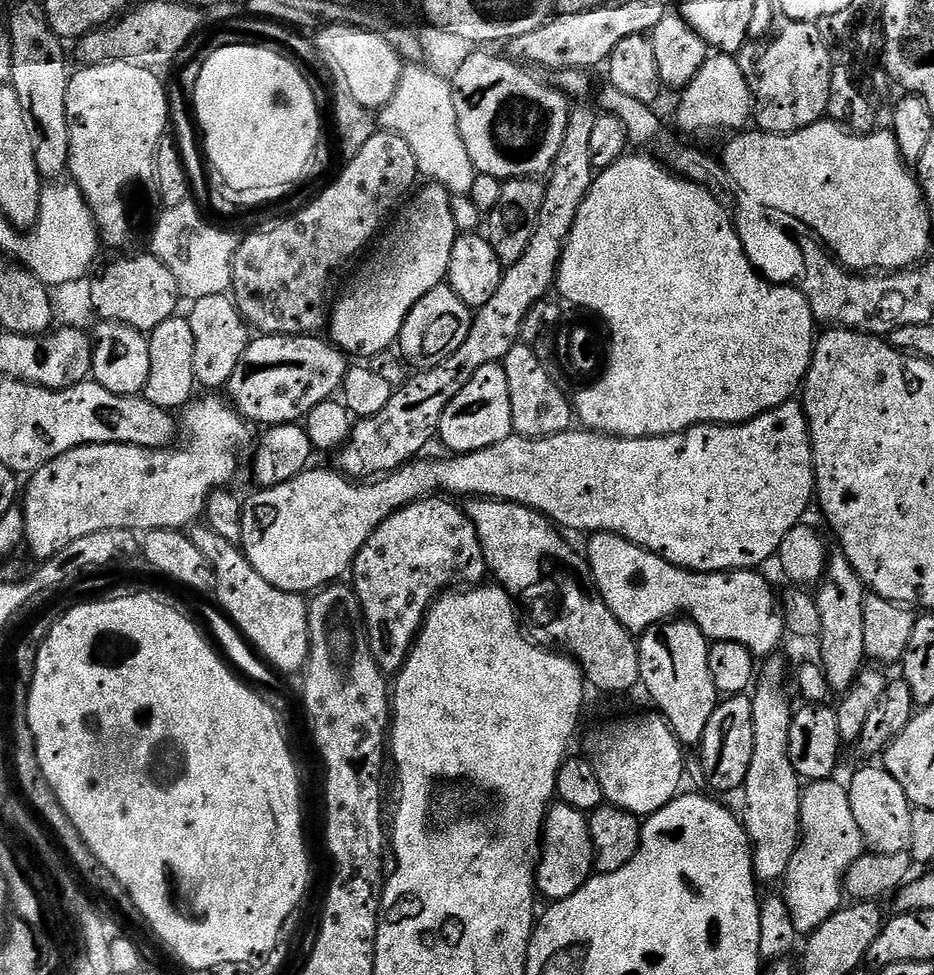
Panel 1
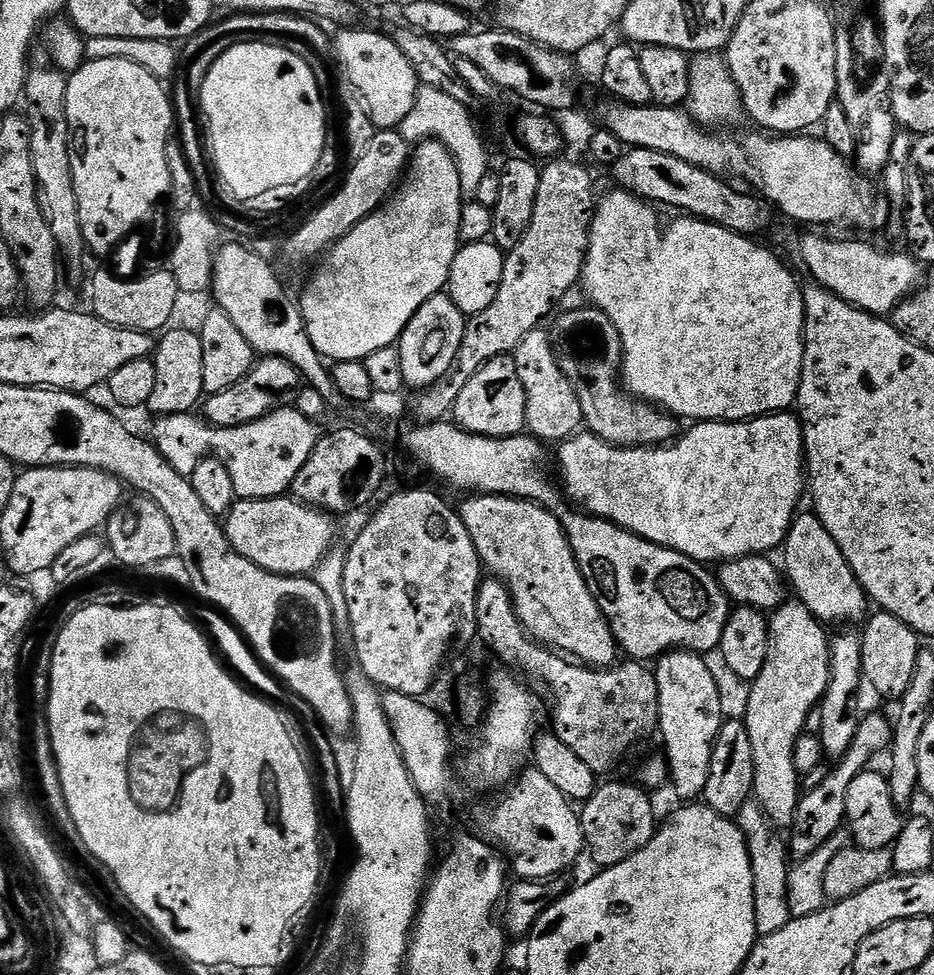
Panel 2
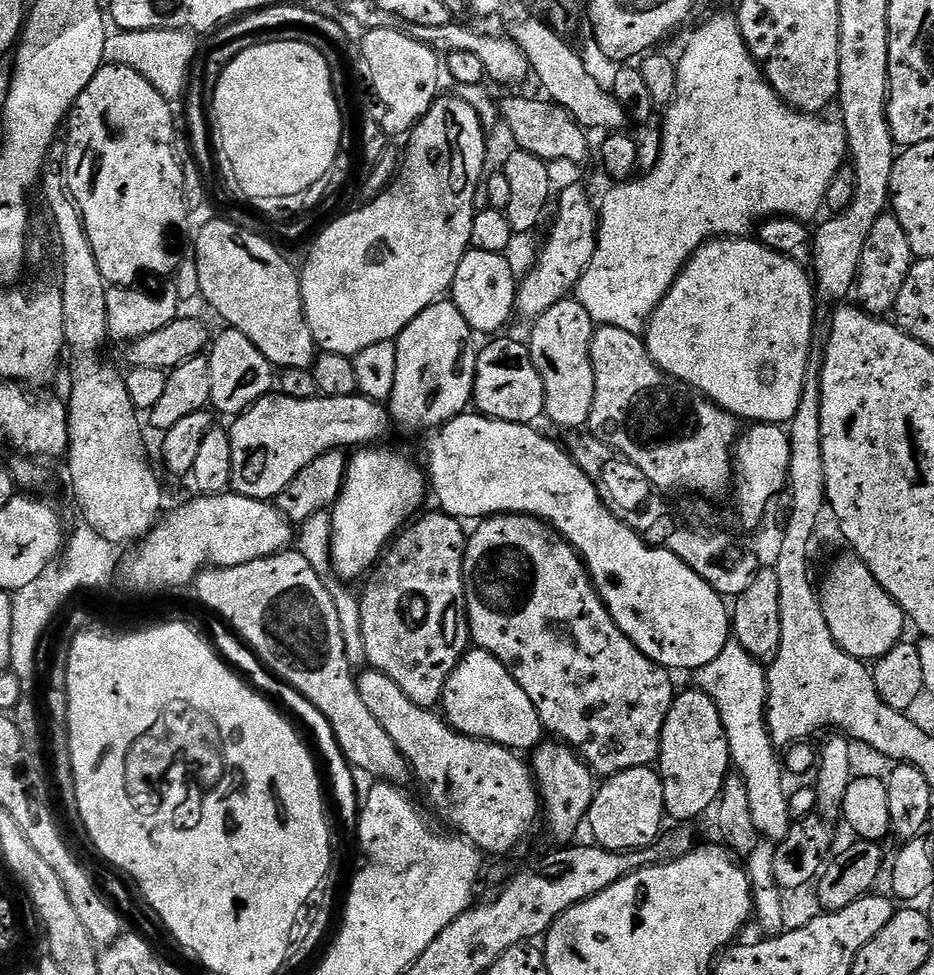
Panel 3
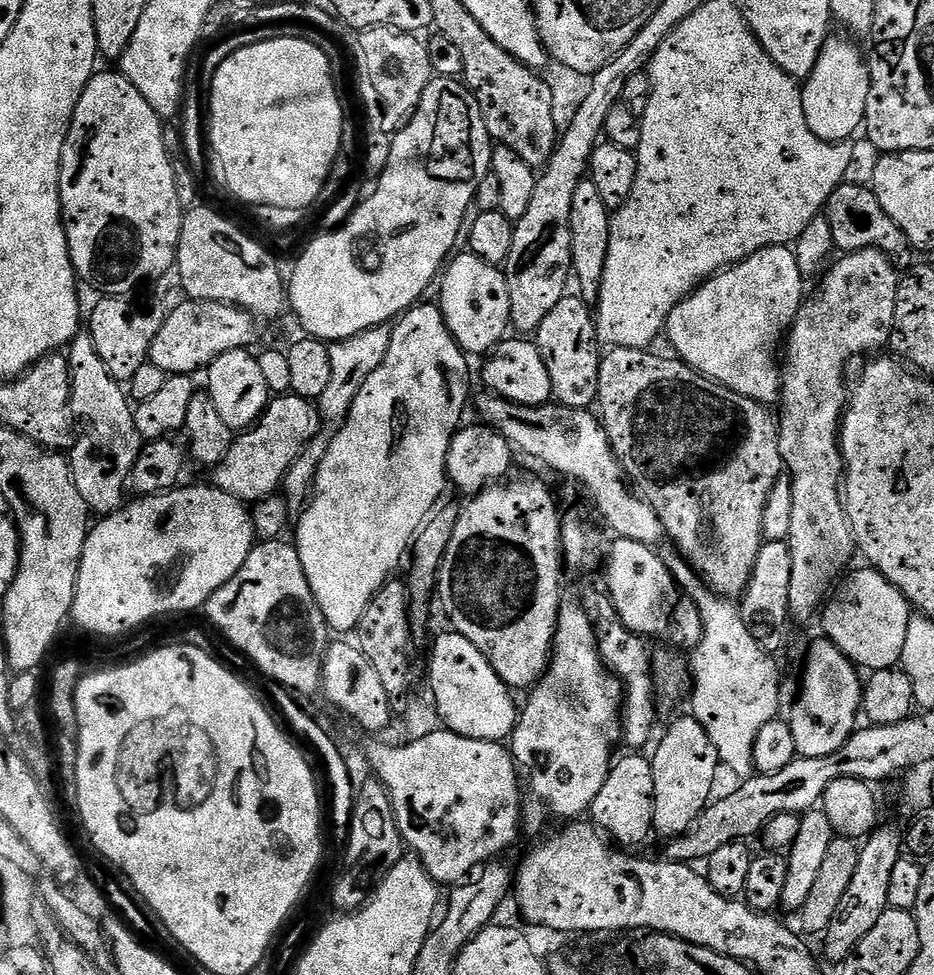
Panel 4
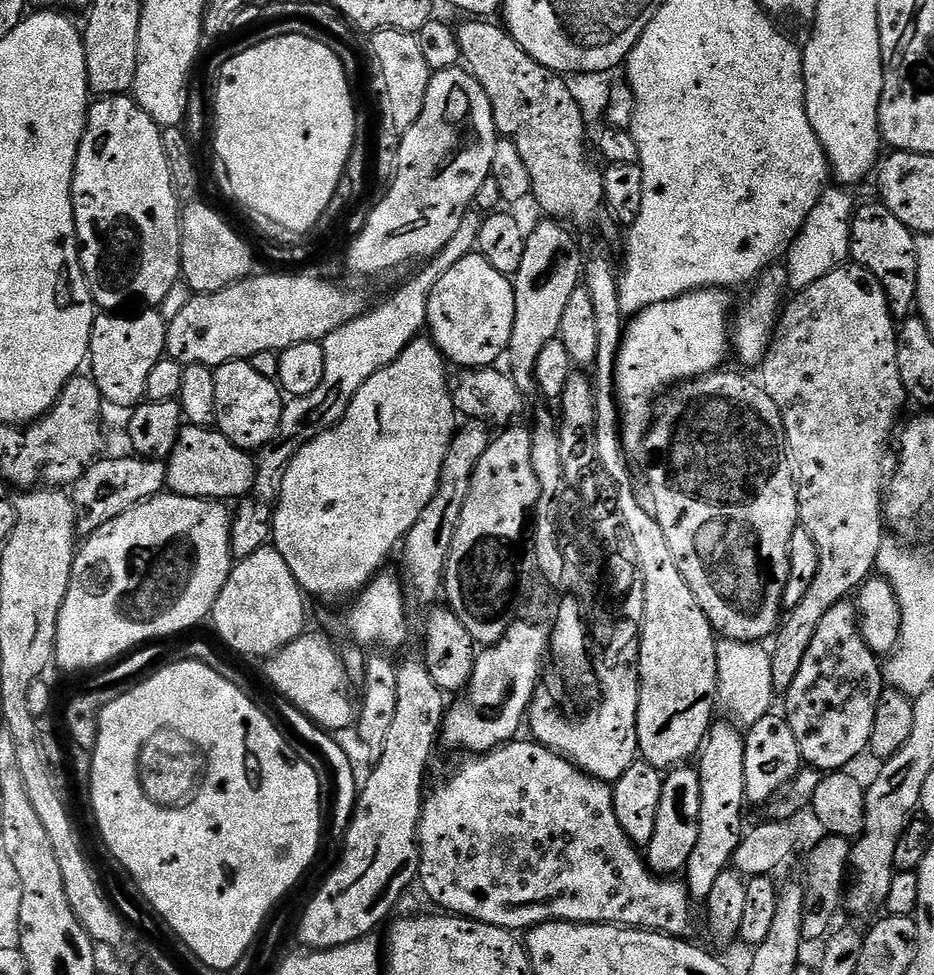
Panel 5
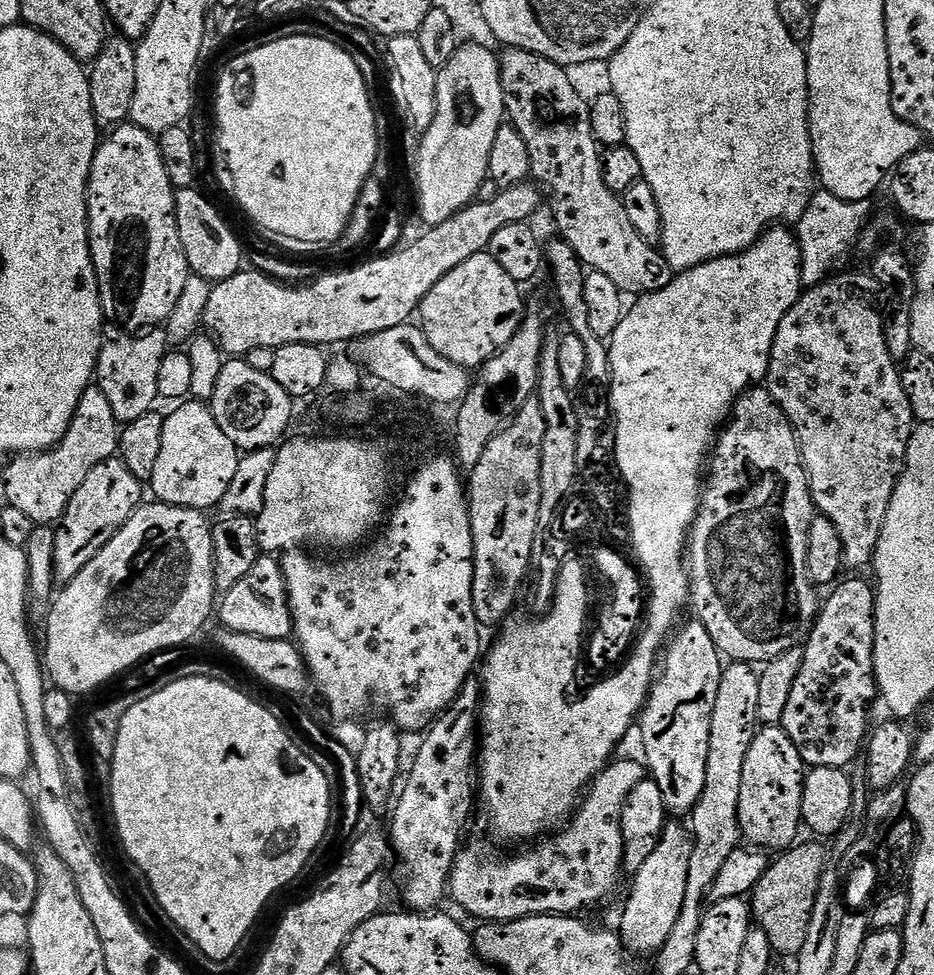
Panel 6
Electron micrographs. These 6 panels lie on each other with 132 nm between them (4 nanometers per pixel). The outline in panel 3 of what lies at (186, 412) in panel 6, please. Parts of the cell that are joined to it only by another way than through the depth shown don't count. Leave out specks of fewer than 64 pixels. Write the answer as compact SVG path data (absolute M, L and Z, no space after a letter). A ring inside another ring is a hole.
M283 394L263 396L257 404L240 413L231 421L232 428L228 432L230 438L230 458L232 459L231 491L240 496L255 500L271 501L282 492L292 487L292 481L300 473L311 468L315 460L327 452L337 450L359 449L361 446L372 446L384 436L384 431L390 428L390 413L383 403L369 400L359 394L330 398L320 396L310 400L290 398Z

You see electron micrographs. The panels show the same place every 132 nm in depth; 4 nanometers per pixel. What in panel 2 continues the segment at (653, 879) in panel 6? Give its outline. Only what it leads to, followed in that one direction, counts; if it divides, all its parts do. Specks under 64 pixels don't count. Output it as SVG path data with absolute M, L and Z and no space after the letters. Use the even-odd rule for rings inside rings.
M687 650L665 652L655 661L654 671L658 682L658 710L660 711L658 736L664 739L662 752L668 761L670 788L684 799L681 801L692 802L703 797L706 778L710 778L712 747L726 719L722 710L722 701L715 685L714 674L703 655Z

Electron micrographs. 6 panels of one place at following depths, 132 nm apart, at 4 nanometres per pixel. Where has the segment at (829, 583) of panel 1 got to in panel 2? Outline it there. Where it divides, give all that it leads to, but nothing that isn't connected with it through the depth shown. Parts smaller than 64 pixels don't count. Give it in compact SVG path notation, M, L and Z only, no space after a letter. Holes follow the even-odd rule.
M844 632L841 636L833 635L830 640L830 682L826 686L826 694L818 705L820 716L820 736L818 744L831 758L839 758L850 750L850 742L854 742L854 734L858 734L860 717L860 684L865 683L862 670L862 642L857 633Z

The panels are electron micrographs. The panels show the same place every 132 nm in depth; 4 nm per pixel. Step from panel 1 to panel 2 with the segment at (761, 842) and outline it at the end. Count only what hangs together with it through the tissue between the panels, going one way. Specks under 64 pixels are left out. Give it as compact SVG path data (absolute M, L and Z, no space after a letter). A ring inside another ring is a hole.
M785 599L783 606L771 613L768 622L766 666L762 666L762 674L758 674L758 678L750 684L749 706L742 719L748 727L750 746L754 750L754 799L776 826L791 825L796 814L802 795L802 776L796 771L796 754L802 739L800 731L803 730L808 715L817 711L830 682L830 636L824 630L825 625L801 600Z

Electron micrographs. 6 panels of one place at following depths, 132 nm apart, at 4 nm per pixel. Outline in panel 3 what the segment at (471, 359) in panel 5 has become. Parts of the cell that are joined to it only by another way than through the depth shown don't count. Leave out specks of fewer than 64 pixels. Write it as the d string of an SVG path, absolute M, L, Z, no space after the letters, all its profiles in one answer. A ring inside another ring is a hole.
M472 248L465 252L462 262L458 262L458 274L454 274L450 299L473 333L496 332L509 317L513 317L518 276L512 273L512 264L508 258L499 252Z

